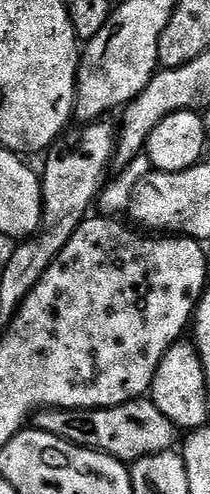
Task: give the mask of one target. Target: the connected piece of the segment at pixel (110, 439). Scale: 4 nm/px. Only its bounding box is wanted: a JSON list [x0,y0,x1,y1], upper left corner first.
[33,397,177,464]

